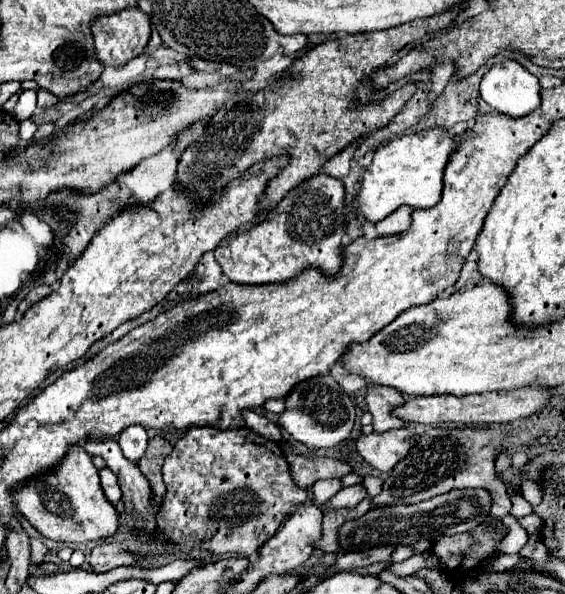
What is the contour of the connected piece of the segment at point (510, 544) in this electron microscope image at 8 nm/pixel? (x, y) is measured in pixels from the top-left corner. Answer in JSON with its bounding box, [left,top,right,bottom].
[497,515,528,554]

